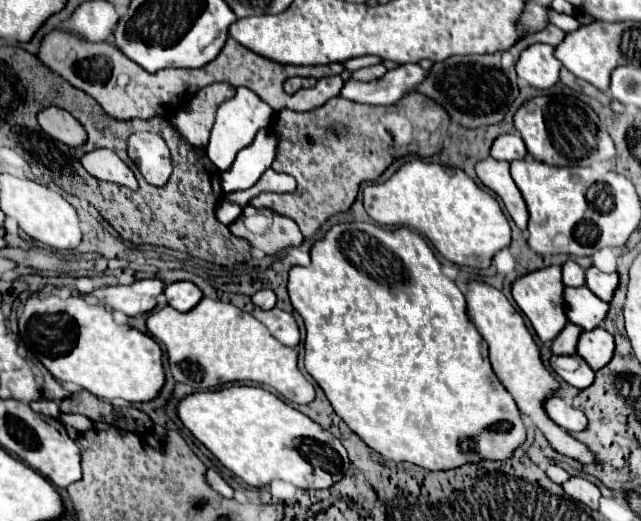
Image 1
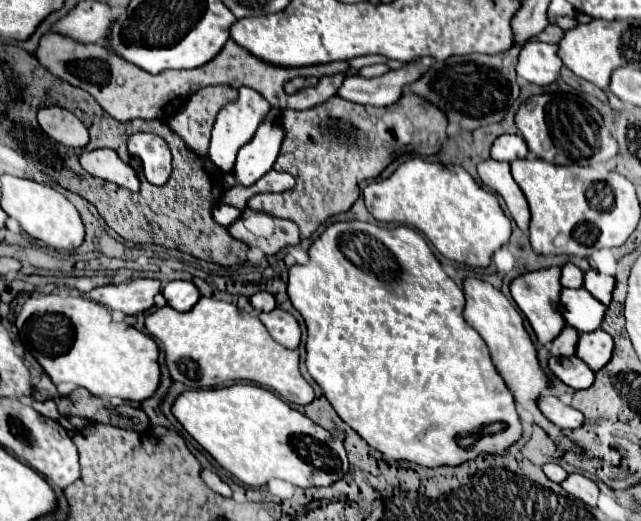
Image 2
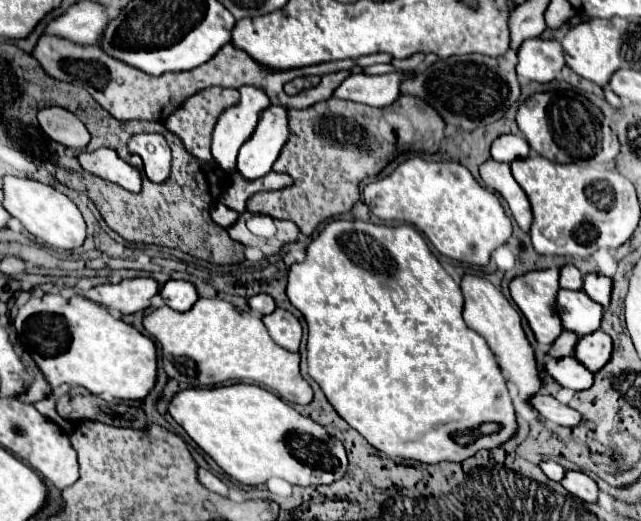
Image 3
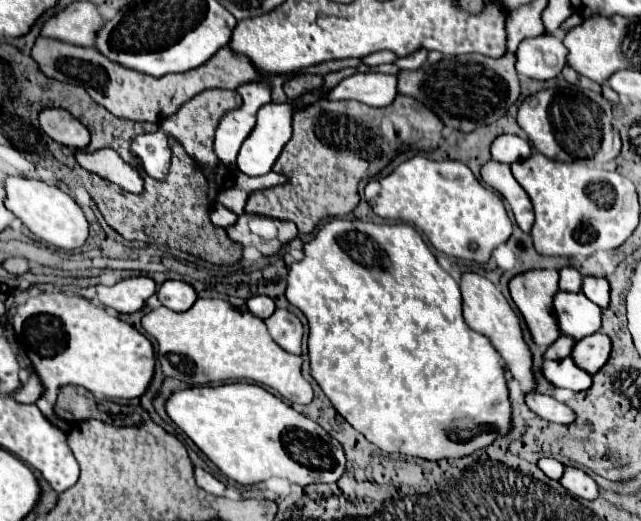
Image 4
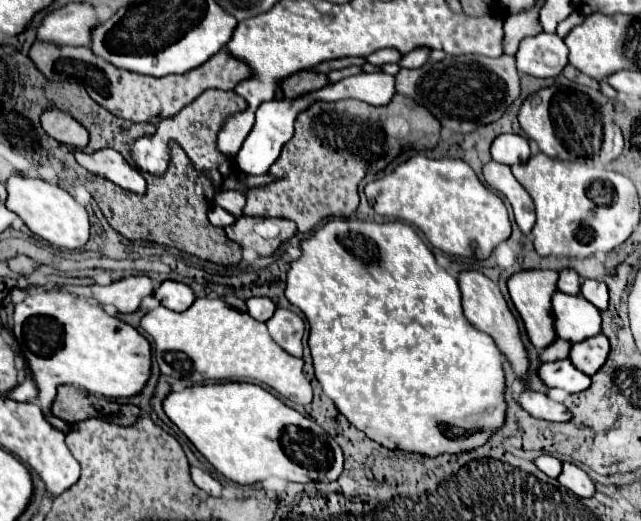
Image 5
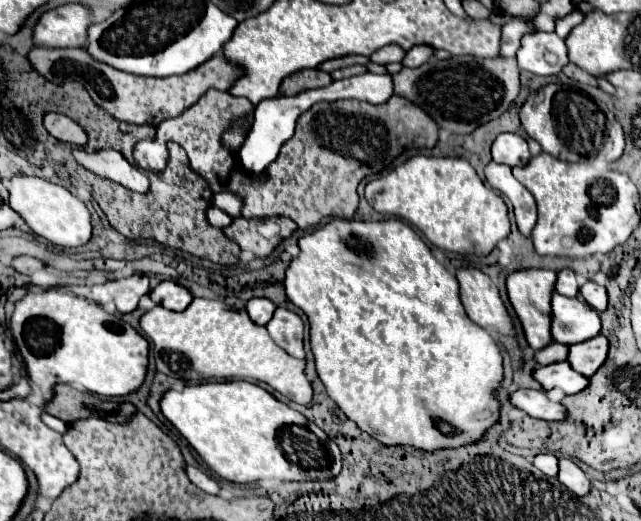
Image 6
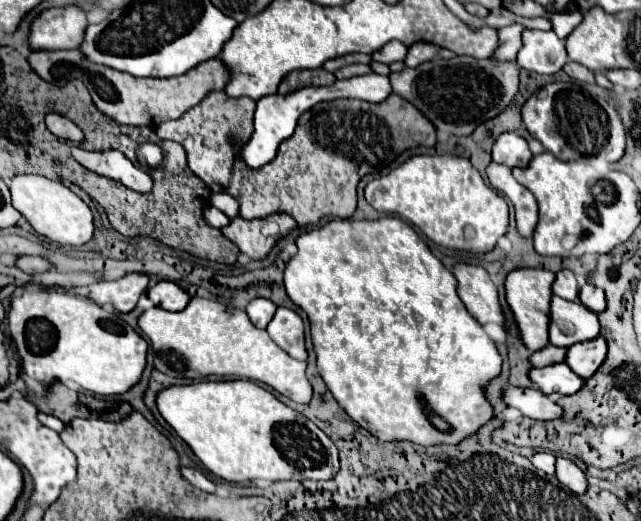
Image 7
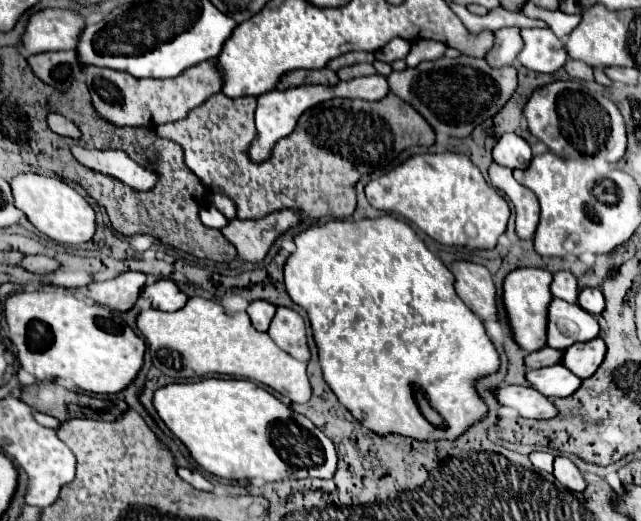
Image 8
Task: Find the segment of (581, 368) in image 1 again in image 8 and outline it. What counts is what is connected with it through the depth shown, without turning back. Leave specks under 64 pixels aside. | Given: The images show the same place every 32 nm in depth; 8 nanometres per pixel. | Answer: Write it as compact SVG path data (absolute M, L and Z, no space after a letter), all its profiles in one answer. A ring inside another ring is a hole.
M554 364L540 370L526 370L526 380L532 388L536 388L540 394L548 398L560 398L570 396L580 386L580 378L568 372L564 366Z

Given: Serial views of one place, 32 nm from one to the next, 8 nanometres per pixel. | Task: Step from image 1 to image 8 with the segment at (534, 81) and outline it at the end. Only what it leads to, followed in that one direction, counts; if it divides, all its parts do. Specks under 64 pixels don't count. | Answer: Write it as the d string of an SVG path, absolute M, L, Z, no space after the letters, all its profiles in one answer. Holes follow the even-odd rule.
M522 28L520 36L524 40L524 48L518 54L518 62L534 72L552 74L568 60L568 54L560 42L548 28Z

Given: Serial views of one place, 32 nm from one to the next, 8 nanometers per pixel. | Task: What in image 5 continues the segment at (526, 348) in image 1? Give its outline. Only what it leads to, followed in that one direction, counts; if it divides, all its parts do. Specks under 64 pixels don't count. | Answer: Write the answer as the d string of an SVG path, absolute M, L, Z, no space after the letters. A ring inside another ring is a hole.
M464 270L460 272L458 276L458 284L460 284L460 292L462 292L462 306L464 306L464 314L466 318L480 330L488 332L496 346L500 348L500 352L510 360L512 364L512 370L516 376L524 376L526 374L526 368L528 368L528 358L526 358L526 350L520 342L520 330L518 330L518 324L516 324L516 318L512 316L512 312L508 310L506 306L506 300L502 298L498 286L488 278L484 276L482 272L478 270Z

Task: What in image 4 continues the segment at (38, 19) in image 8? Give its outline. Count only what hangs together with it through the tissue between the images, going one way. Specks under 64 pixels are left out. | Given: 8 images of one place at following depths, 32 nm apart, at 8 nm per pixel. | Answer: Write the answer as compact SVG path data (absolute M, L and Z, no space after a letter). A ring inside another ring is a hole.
M72 2L62 12L48 18L40 30L42 38L52 38L68 42L74 46L92 46L96 28L100 28L102 18L94 4Z

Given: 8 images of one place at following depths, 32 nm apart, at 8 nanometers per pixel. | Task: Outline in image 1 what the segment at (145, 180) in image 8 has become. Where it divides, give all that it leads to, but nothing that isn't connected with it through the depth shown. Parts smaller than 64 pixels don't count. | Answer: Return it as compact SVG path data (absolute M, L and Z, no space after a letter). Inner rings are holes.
M92 150L86 152L80 158L80 164L98 180L114 182L120 186L126 186L130 190L138 190L138 182L134 178L134 172L118 158L114 150Z

